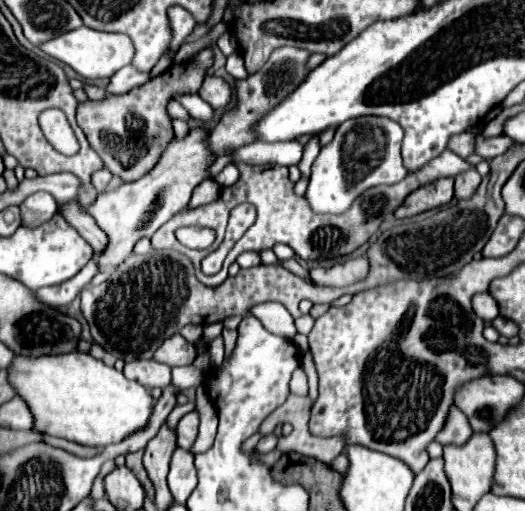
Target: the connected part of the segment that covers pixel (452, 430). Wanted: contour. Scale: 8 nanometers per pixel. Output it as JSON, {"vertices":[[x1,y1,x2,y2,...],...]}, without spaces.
{"vertices":[[452,405,444,427,436,435,436,441,442,445,462,445,470,439,470,435,472,435,472,429,468,419,464,419,464,413,456,405]]}

